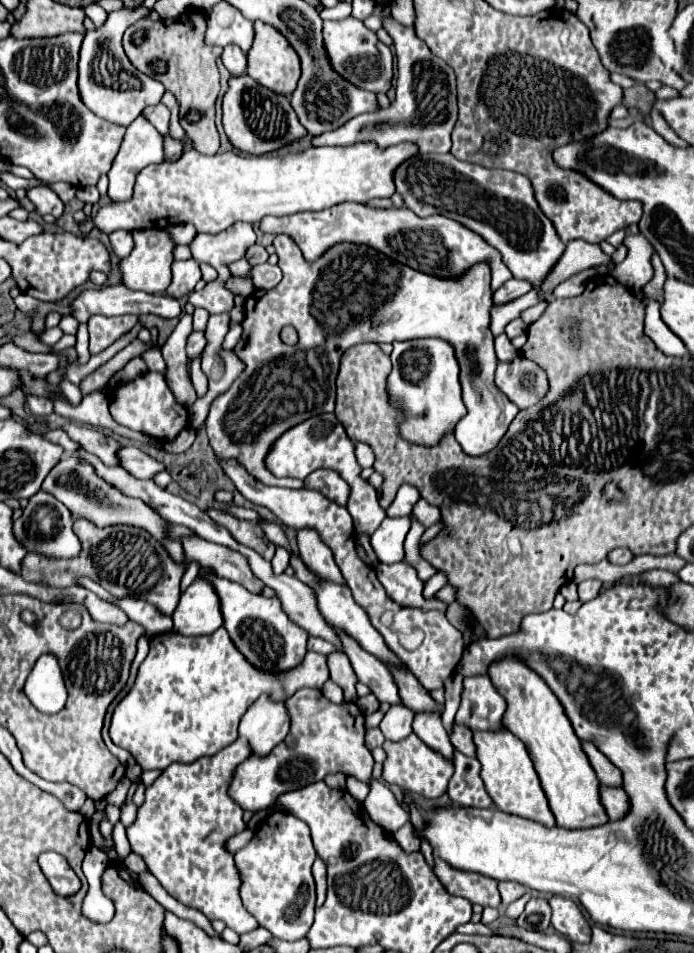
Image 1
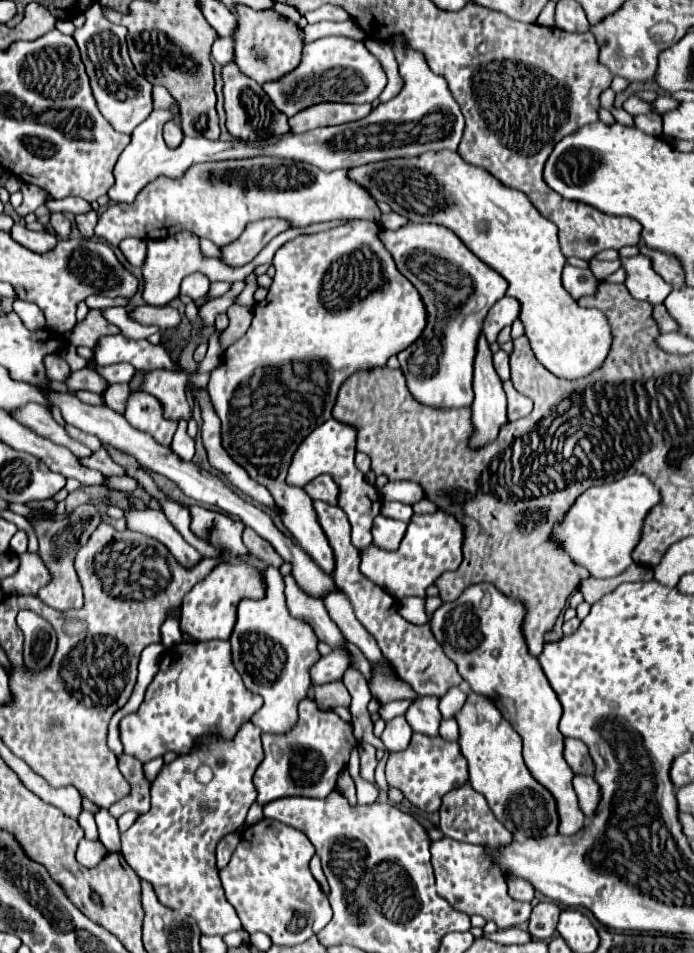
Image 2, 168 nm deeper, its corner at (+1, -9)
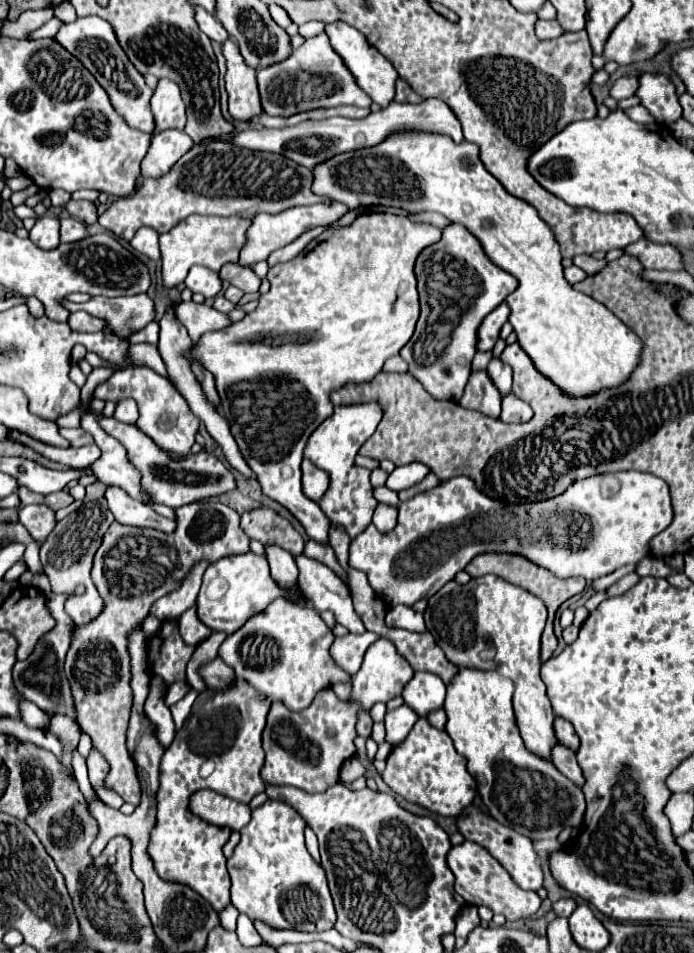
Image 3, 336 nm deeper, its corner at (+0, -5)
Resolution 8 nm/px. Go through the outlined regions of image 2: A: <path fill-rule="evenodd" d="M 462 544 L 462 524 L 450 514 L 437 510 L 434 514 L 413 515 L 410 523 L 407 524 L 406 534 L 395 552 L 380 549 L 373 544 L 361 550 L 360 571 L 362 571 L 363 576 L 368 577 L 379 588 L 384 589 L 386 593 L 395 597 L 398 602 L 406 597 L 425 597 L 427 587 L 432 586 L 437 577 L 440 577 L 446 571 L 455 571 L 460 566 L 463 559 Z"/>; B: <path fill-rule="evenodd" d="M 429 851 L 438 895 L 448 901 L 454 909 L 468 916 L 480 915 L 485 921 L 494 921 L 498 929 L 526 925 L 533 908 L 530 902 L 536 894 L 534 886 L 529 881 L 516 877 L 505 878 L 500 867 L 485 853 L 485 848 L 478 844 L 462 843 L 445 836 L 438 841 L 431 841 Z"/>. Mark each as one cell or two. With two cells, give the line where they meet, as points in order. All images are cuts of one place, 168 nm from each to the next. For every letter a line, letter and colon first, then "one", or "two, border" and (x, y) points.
A: one
B: two, border (507, 878), (507, 892), (516, 900), (529, 902)

